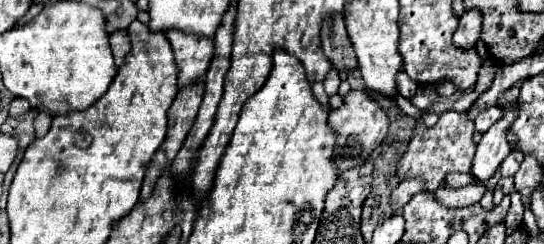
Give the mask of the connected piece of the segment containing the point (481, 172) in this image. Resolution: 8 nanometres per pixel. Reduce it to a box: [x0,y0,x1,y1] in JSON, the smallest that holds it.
[472,102,520,182]

